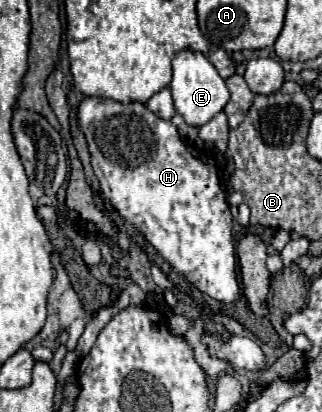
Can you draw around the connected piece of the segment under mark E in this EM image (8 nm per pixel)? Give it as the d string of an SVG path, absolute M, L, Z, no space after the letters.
M194 50L178 52L172 60L172 70L174 70L174 74L172 74L172 82L170 82L170 92L174 98L174 108L188 126L200 128L208 120L212 120L218 112L224 110L224 106L230 98L230 92L228 92L224 80L220 78L220 74L216 72L216 68L210 64L210 60L202 52L194 52Z

